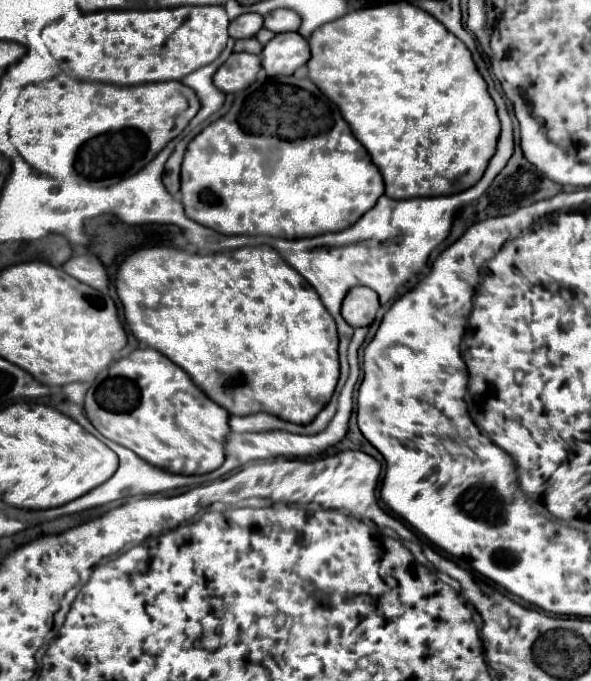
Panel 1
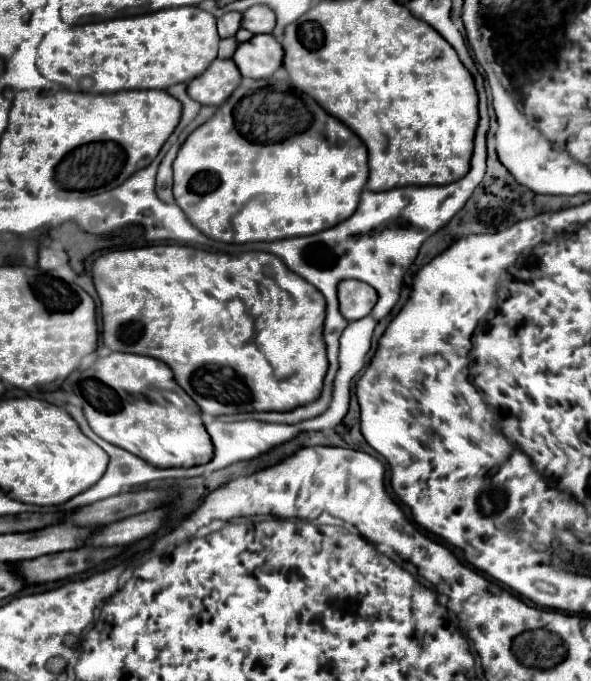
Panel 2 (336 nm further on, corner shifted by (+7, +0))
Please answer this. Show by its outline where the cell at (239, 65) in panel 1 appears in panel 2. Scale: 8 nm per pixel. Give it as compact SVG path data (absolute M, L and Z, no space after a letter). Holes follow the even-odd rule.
M216 58L204 74L188 84L188 94L204 106L220 106L238 88L242 76L232 60Z

